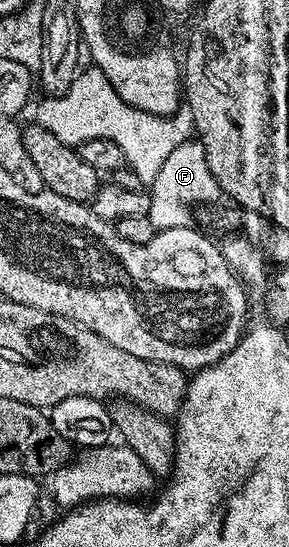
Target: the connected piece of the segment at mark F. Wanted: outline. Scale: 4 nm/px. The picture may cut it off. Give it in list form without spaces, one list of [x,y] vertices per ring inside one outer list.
[[[198,138],[182,142],[181,146],[168,155],[150,182],[148,193],[151,200],[147,216],[156,231],[189,227],[193,221],[192,204],[206,204],[221,197],[217,180],[207,165],[205,147]]]

